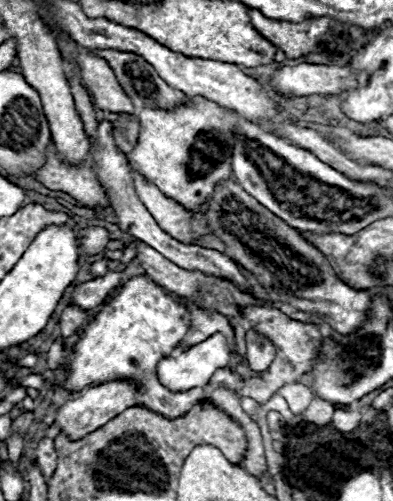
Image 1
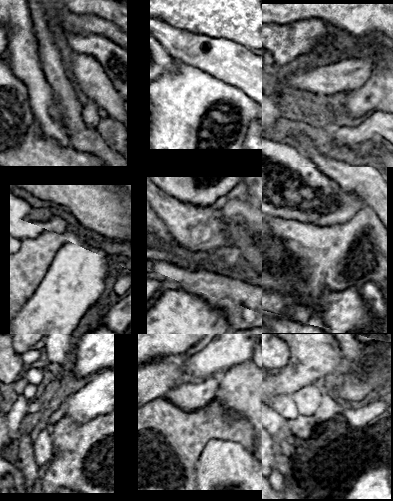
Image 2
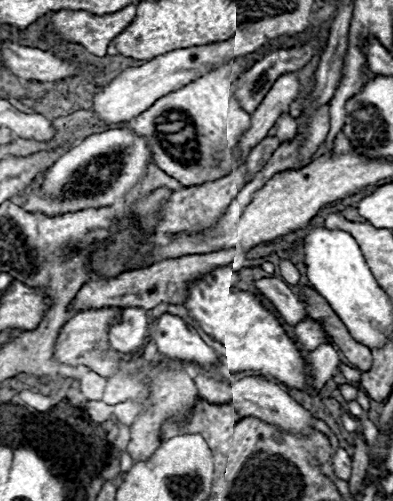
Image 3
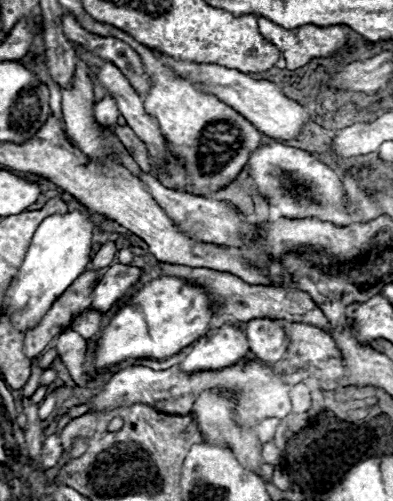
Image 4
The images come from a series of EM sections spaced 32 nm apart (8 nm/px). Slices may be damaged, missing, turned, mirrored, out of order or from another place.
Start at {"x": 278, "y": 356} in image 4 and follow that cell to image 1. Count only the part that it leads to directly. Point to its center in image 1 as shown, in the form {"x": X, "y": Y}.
{"x": 261, "y": 353}

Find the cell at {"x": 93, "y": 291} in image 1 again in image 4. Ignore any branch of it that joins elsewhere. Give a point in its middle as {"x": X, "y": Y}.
{"x": 119, "y": 279}

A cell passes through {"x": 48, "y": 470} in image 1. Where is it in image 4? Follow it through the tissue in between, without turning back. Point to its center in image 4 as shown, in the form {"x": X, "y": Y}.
{"x": 52, "y": 451}

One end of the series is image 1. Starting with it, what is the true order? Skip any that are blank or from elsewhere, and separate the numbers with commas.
1, 2, 3, 4

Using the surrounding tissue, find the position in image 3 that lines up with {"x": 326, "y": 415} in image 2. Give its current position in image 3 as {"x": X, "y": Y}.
{"x": 75, "y": 401}

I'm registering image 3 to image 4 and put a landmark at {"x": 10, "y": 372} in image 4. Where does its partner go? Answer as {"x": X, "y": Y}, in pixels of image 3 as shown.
{"x": 382, "y": 384}

